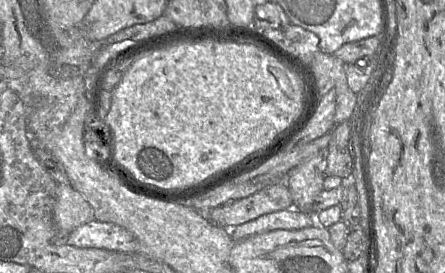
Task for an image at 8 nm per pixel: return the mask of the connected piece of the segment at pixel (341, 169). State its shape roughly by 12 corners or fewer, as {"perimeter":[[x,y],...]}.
{"perimeter":[[350,121],[335,125],[324,176],[351,179]]}

